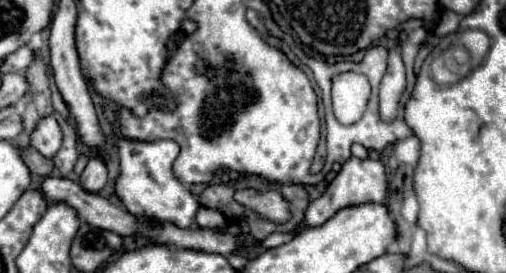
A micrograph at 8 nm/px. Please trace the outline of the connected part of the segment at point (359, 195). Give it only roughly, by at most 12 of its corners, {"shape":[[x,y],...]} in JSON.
{"shape":[[350,157],[294,233],[272,233],[272,249],[298,231],[324,225],[348,205],[382,203],[382,161]]}

